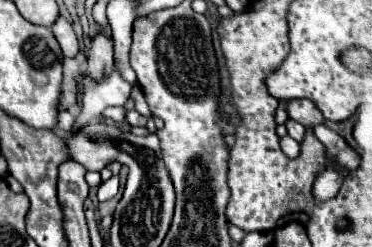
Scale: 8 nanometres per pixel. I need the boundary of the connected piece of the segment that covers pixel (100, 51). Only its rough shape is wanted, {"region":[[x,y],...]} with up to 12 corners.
{"region":[[91,39],[87,71],[101,79],[111,71],[113,39]]}

